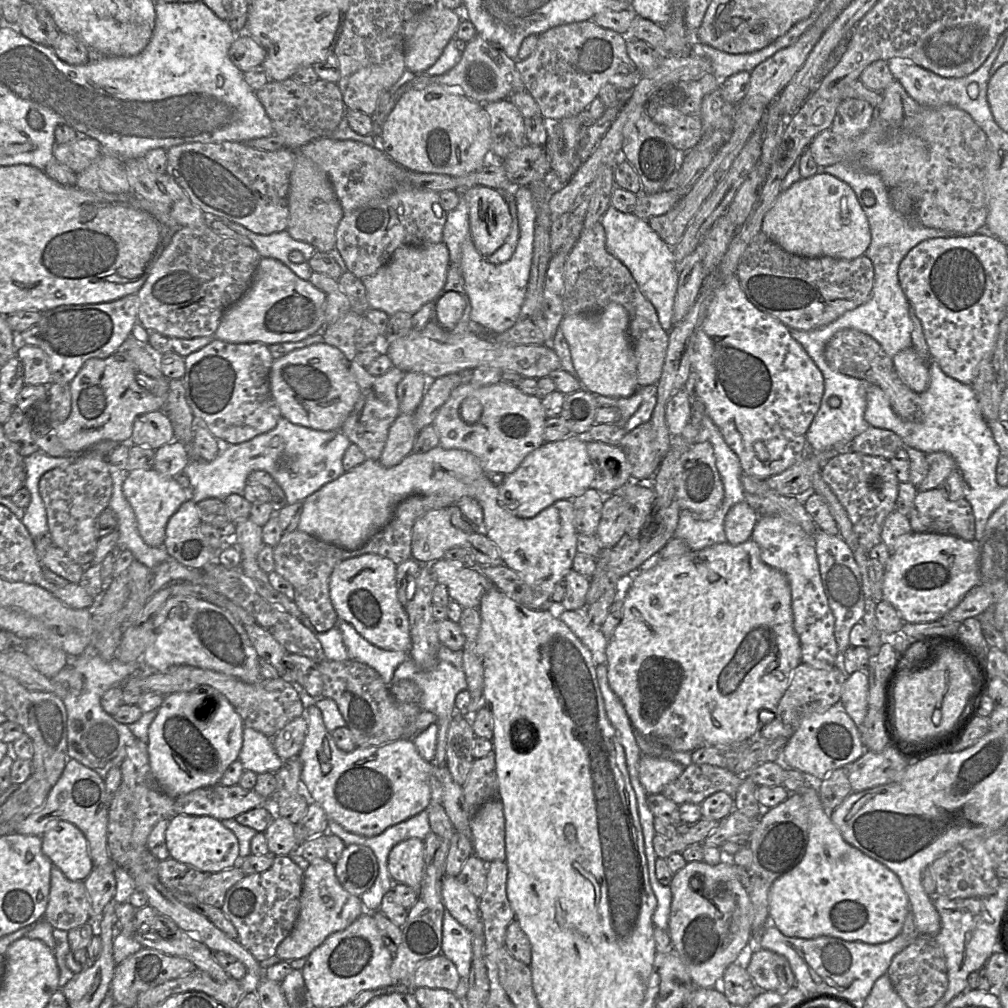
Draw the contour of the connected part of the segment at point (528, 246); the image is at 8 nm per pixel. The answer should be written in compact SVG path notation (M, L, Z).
M519 186L514 191L514 198L519 221L519 239L511 258L504 263L492 264L476 250L470 235L467 203L461 194L457 206L447 212L442 231L442 241L448 249L449 261L459 267L464 279L464 288L471 303L471 323L483 326L491 334L505 332L516 323L531 271L536 220L532 193L527 186Z

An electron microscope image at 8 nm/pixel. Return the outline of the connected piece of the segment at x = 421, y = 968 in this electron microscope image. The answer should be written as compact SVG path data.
M439 955L420 962L413 974L412 989L419 987L446 989L454 992L461 977L454 963Z

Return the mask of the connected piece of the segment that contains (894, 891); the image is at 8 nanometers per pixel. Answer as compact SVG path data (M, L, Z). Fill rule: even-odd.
M810 780L798 792L808 809L808 841L801 860L777 878L770 889L769 917L774 926L787 937L815 939L830 936L844 941L880 944L901 933L909 912L909 899L898 876L882 863L847 843L838 827L822 806L817 782Z

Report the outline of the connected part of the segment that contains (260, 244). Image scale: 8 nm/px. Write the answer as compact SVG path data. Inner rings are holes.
M230 221L223 222L230 229L252 241L261 258L273 258L282 262L288 260L291 263L289 253L293 250L298 250L304 255L305 260L308 261L317 251L311 244L293 239L287 230L261 235L250 231L240 224Z

